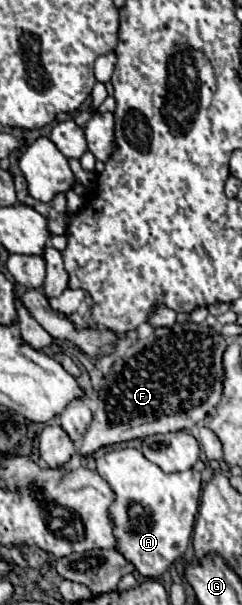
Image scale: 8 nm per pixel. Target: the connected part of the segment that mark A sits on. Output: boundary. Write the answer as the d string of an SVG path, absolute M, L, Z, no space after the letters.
M112 448L96 458L96 472L110 484L116 500L108 508L116 550L144 578L160 578L188 548L202 482L200 472L184 470L166 474L136 448Z

